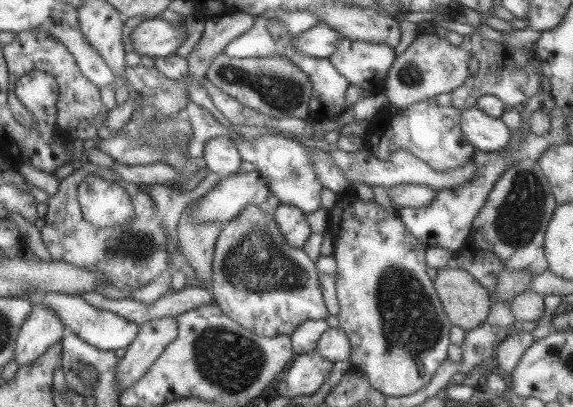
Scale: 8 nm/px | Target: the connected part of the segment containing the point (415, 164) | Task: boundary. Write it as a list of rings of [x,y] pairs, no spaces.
[[[367,146],[362,150],[349,153],[335,148],[330,151],[329,154],[331,155],[332,163],[342,171],[342,174],[344,174],[344,177],[347,179],[349,189],[351,189],[350,185],[354,185],[356,182],[365,183],[368,187],[380,185],[386,188],[400,183],[413,183],[429,187],[433,190],[450,189],[451,187],[462,185],[465,181],[470,181],[474,172],[476,172],[476,165],[474,165],[472,157],[466,165],[462,165],[462,167],[458,167],[458,169],[438,173],[403,149],[396,149],[386,162],[382,162],[377,157],[374,157]]]

